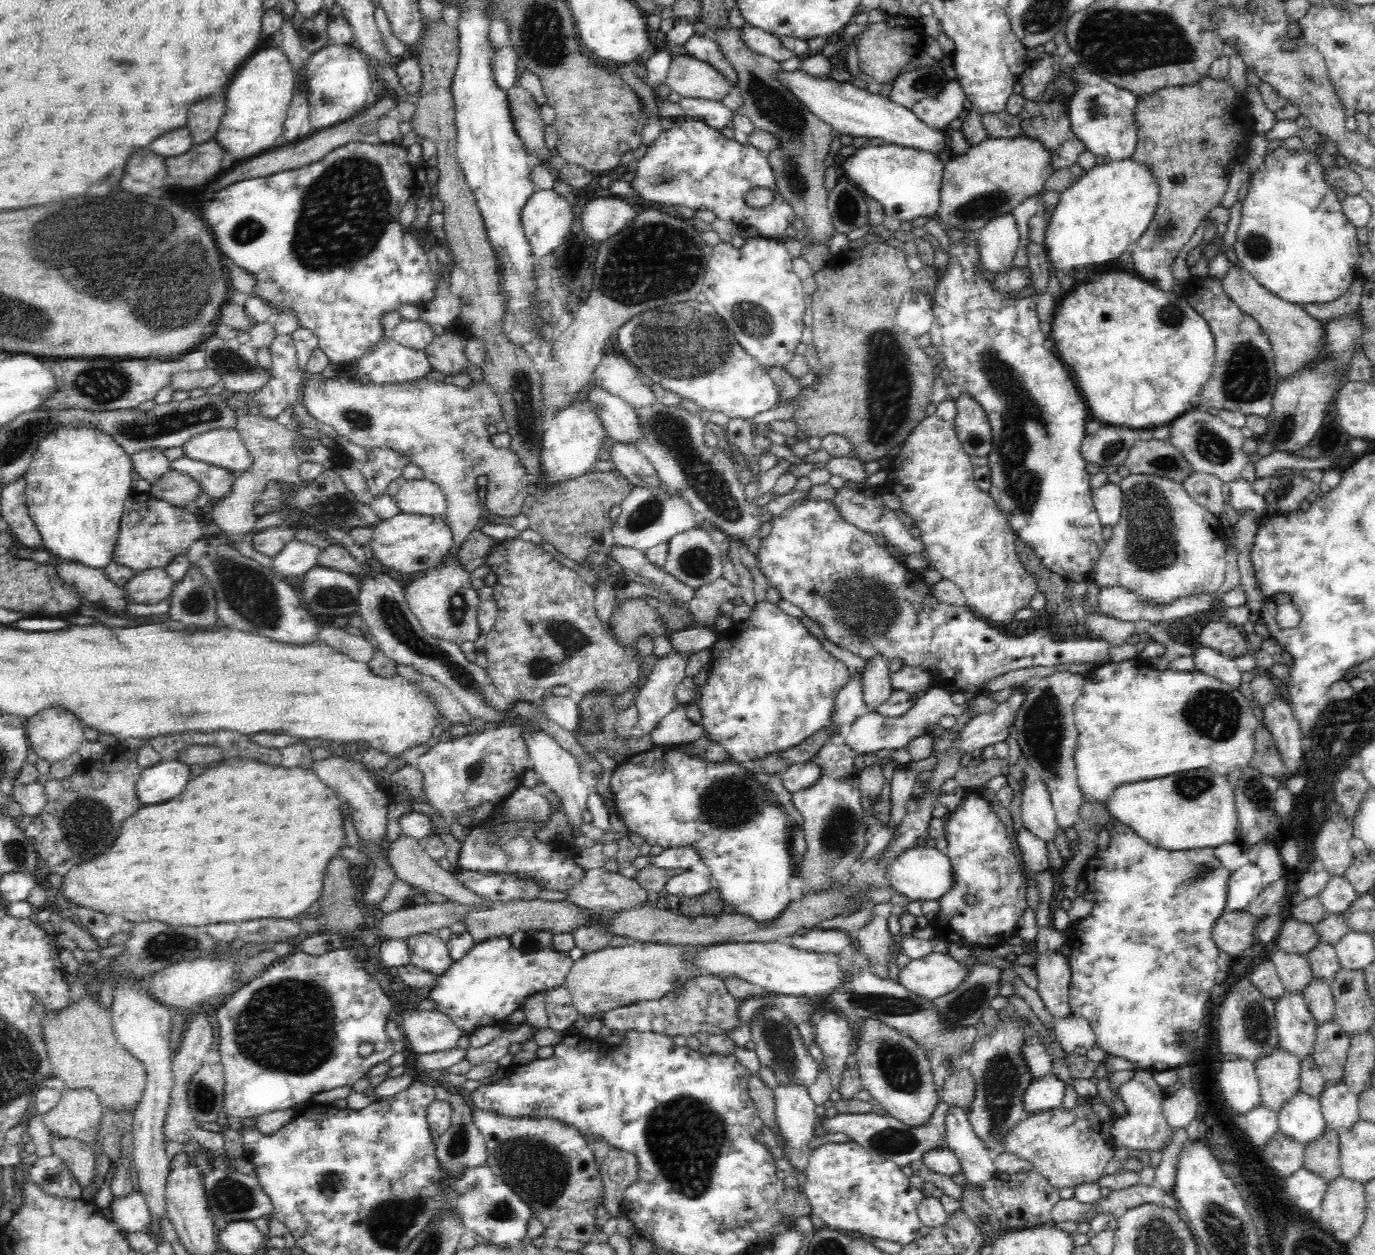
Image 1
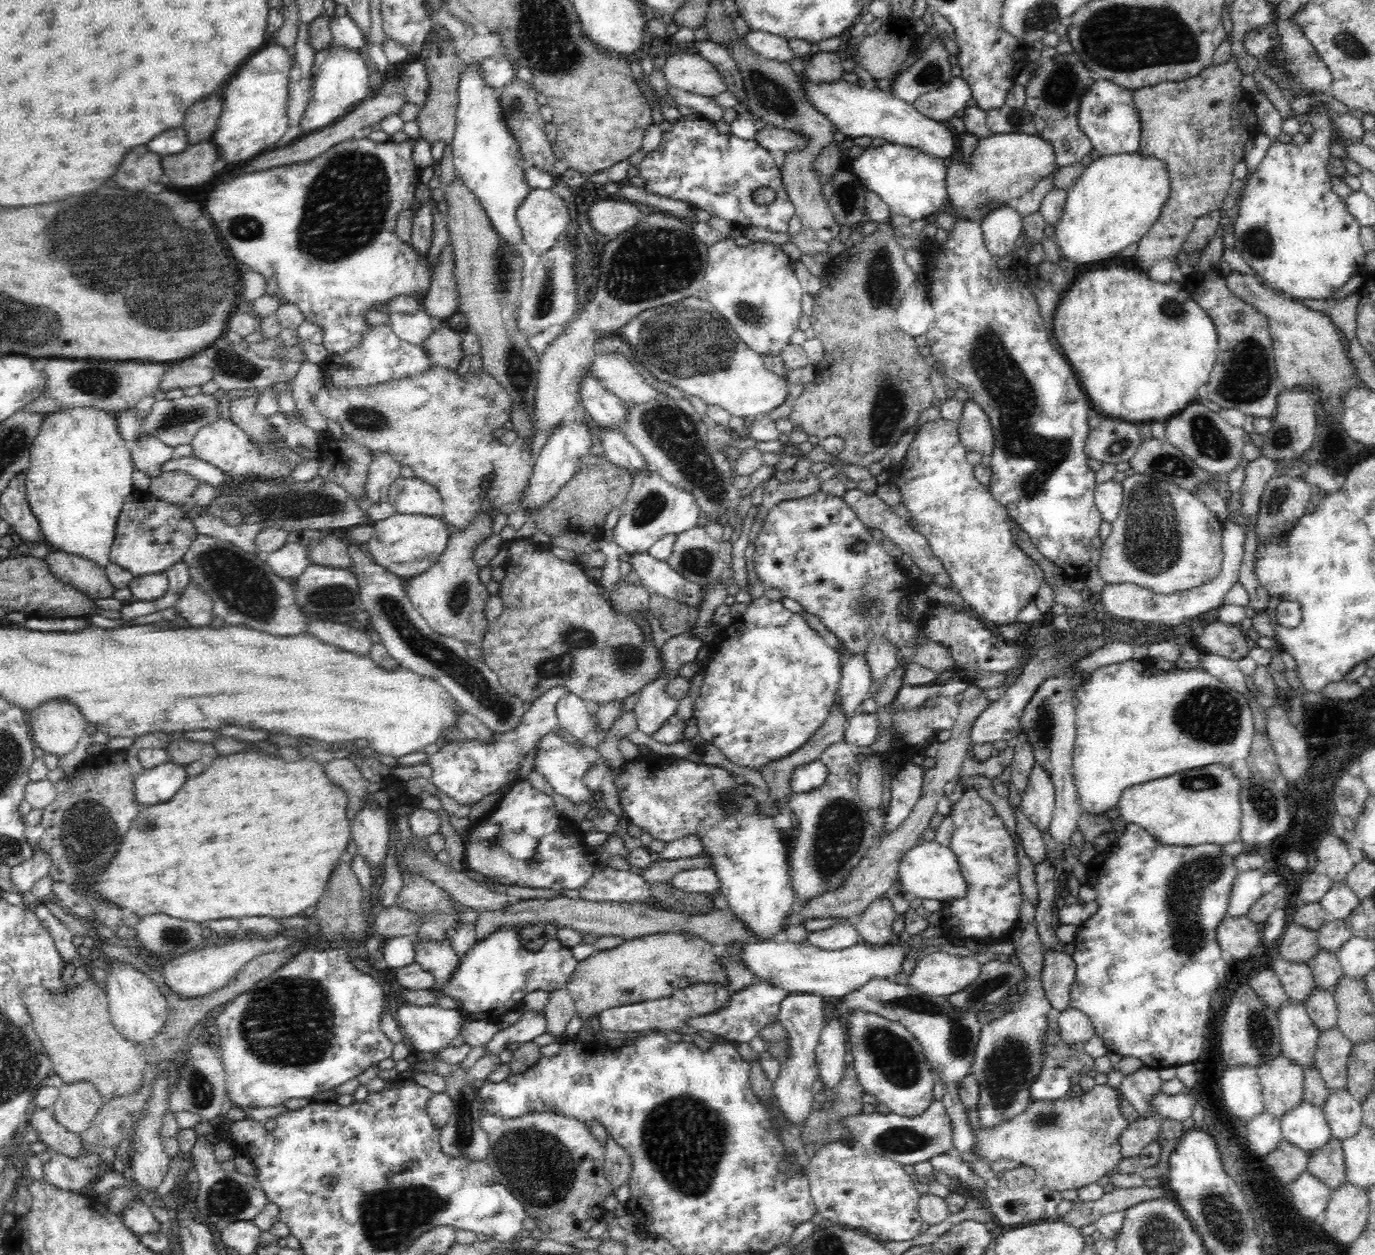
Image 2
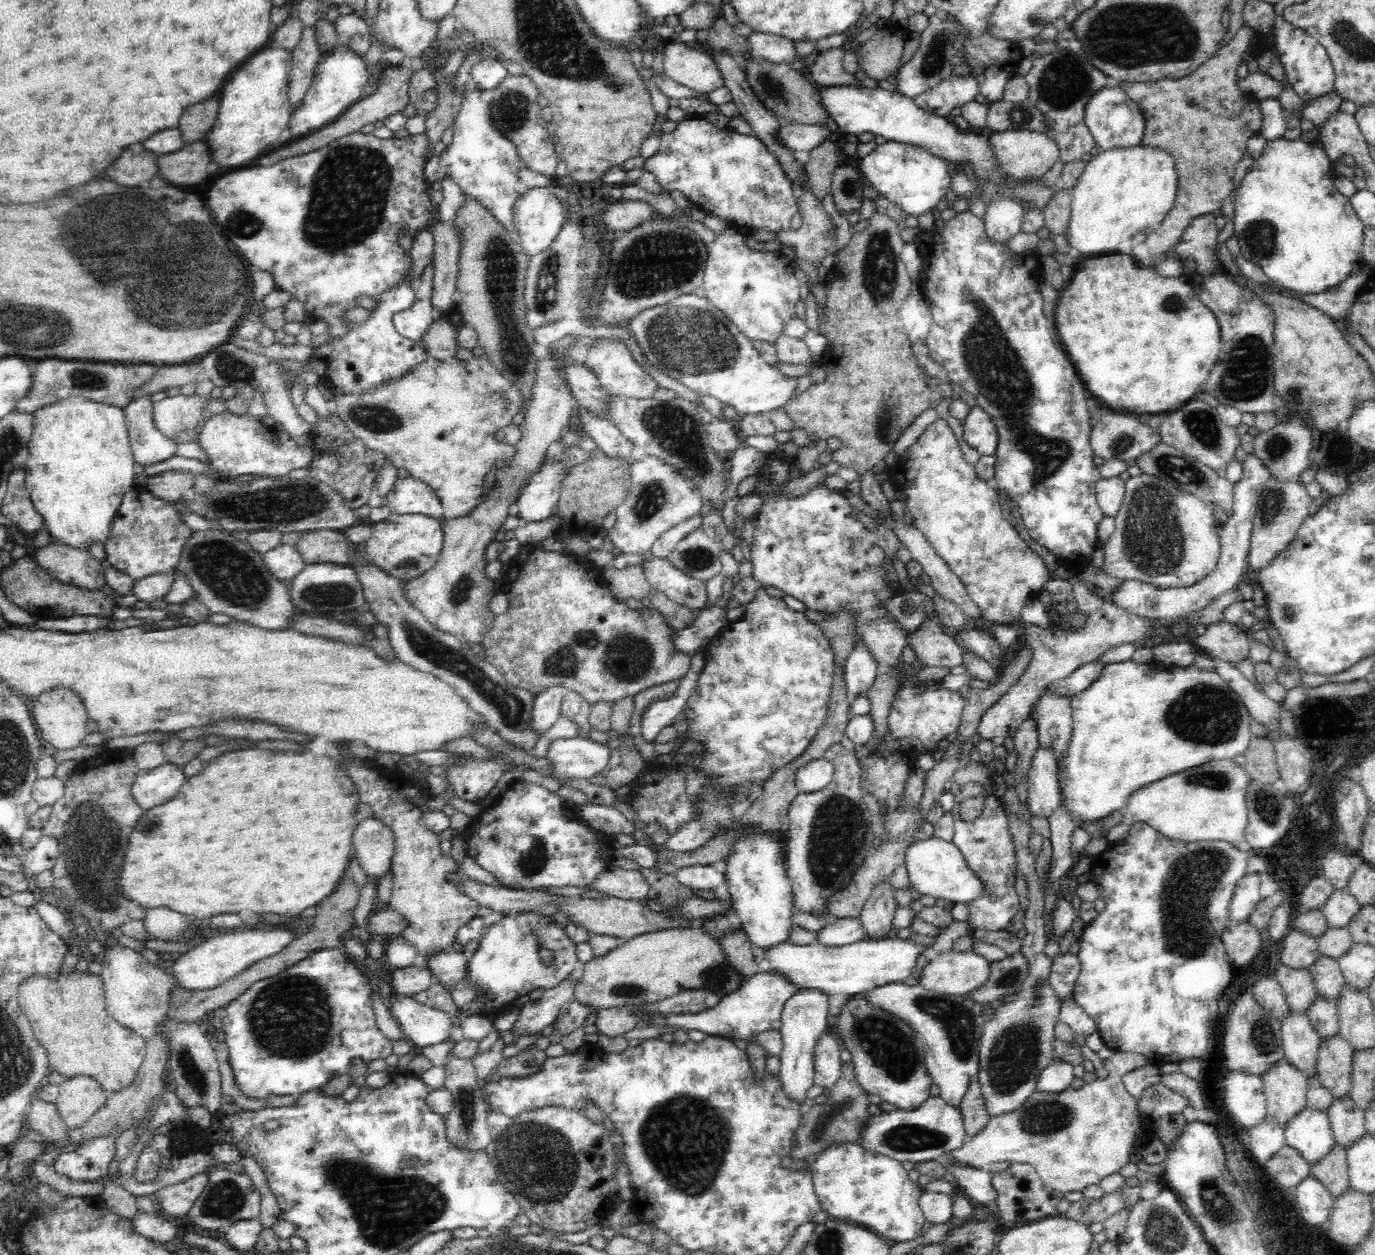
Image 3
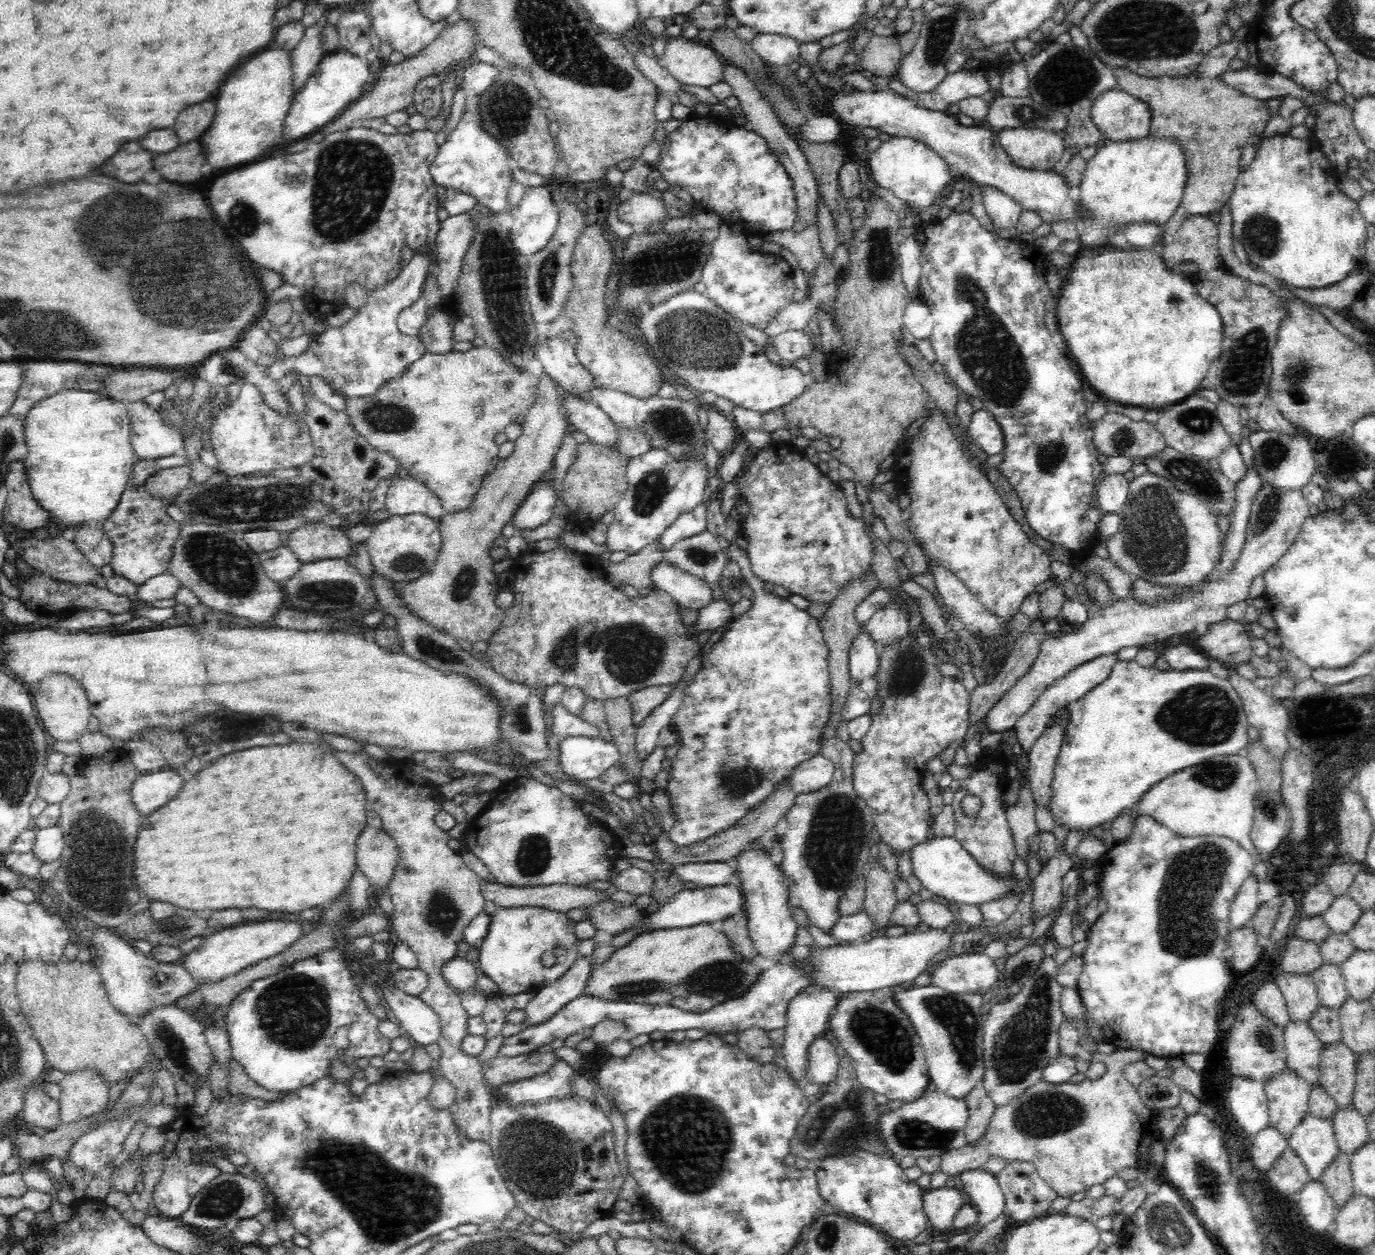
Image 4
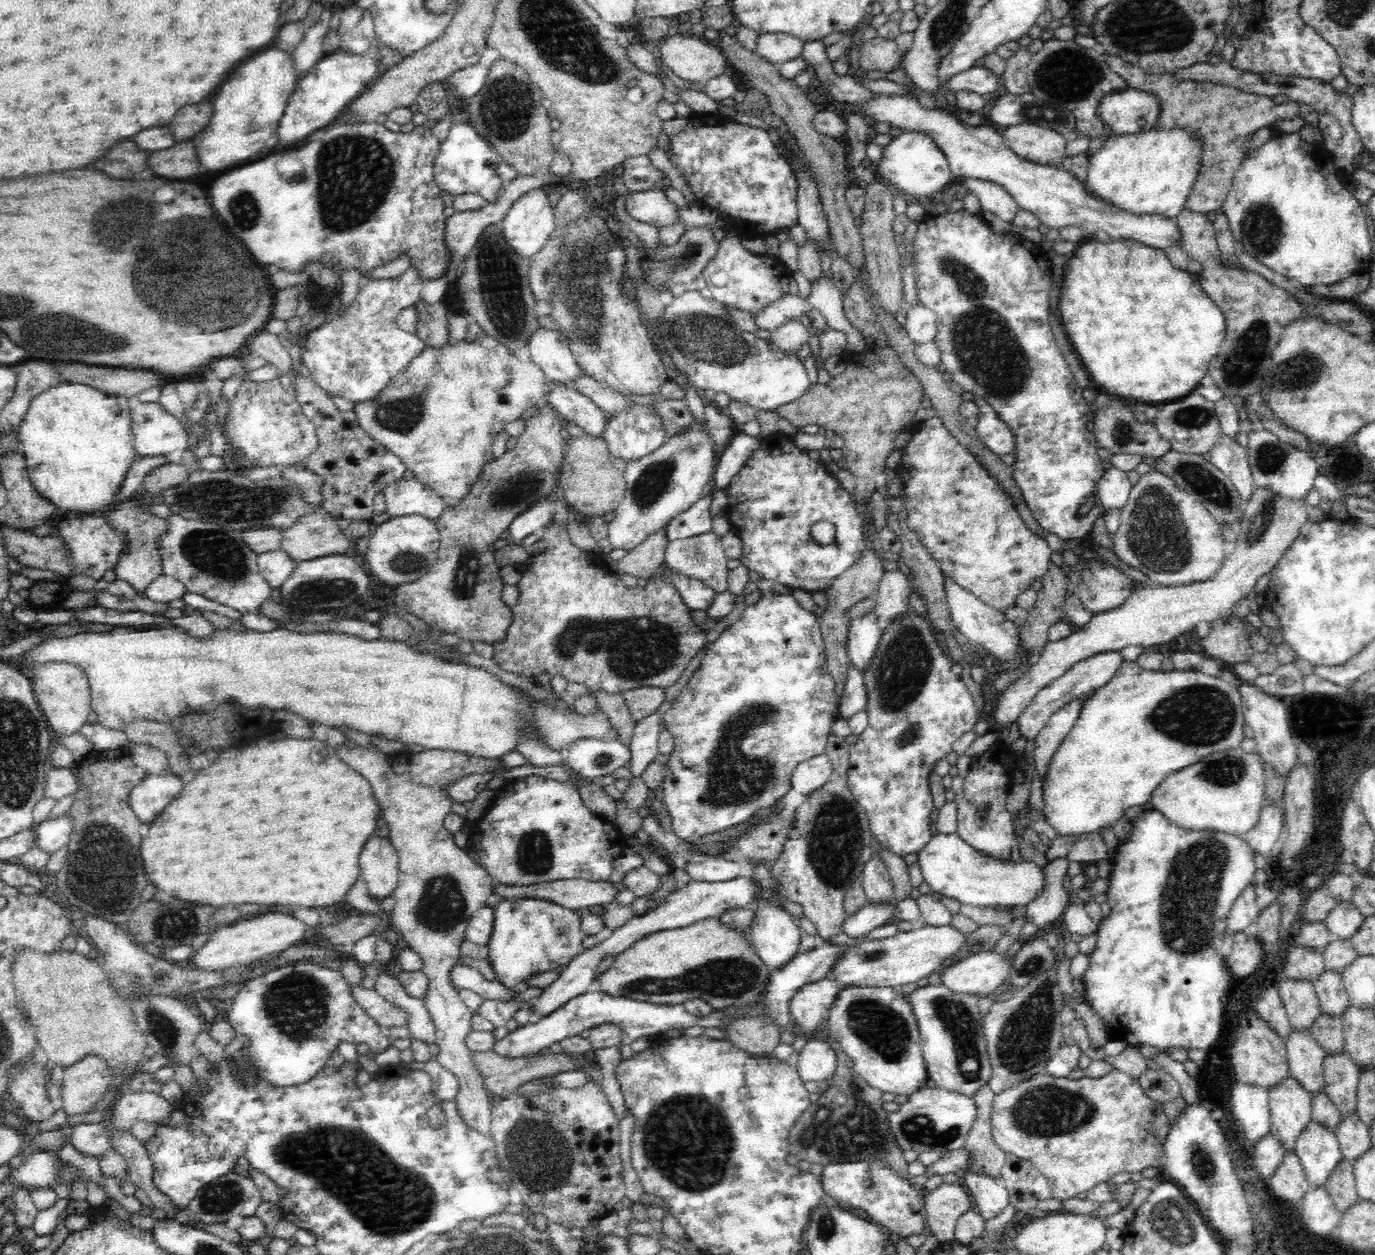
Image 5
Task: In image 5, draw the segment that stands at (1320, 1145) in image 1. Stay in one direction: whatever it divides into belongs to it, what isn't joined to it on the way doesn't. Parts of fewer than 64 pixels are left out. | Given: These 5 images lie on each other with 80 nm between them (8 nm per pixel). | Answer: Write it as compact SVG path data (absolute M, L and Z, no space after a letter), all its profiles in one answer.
M1343 1157L1334 1172L1330 1174L1325 1189L1335 1202L1338 1211L1349 1209L1358 1200L1356 1178L1354 1177L1354 1162Z

